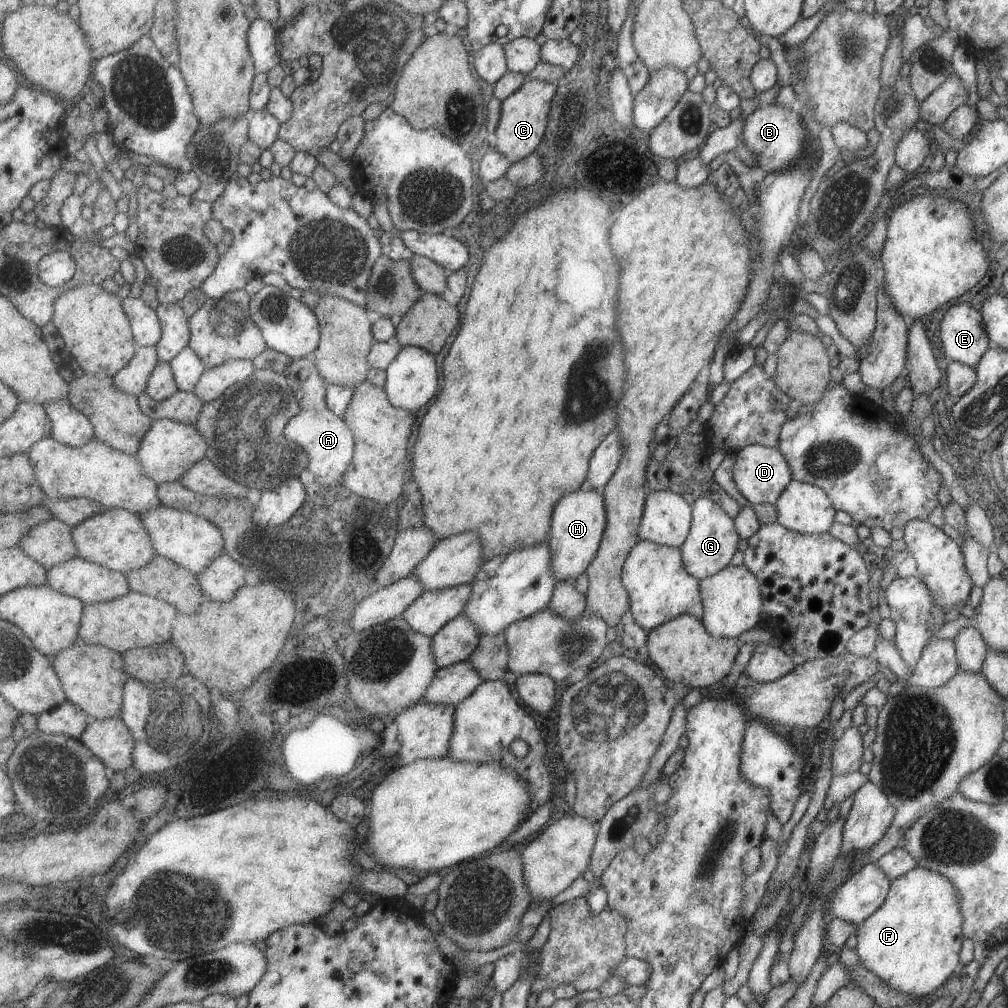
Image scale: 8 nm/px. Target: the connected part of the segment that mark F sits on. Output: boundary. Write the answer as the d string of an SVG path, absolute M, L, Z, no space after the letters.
M916 867L891 882L886 900L857 930L855 948L862 964L898 992L922 997L942 986L961 966L958 953L962 946L963 916L960 895L943 874L924 867Z

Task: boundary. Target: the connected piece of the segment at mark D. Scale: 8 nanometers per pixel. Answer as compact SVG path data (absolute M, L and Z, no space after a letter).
M757 444L745 446L738 451L733 466L733 480L737 489L753 506L758 503L775 505L794 478L787 460L778 448Z

